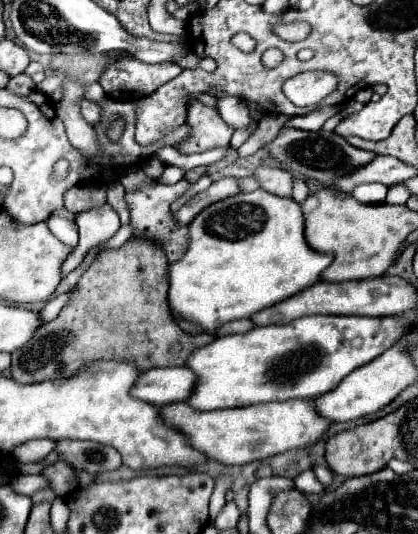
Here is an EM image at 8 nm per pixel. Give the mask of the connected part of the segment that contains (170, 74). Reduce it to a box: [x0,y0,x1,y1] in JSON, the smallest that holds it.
[100,56,180,100]

